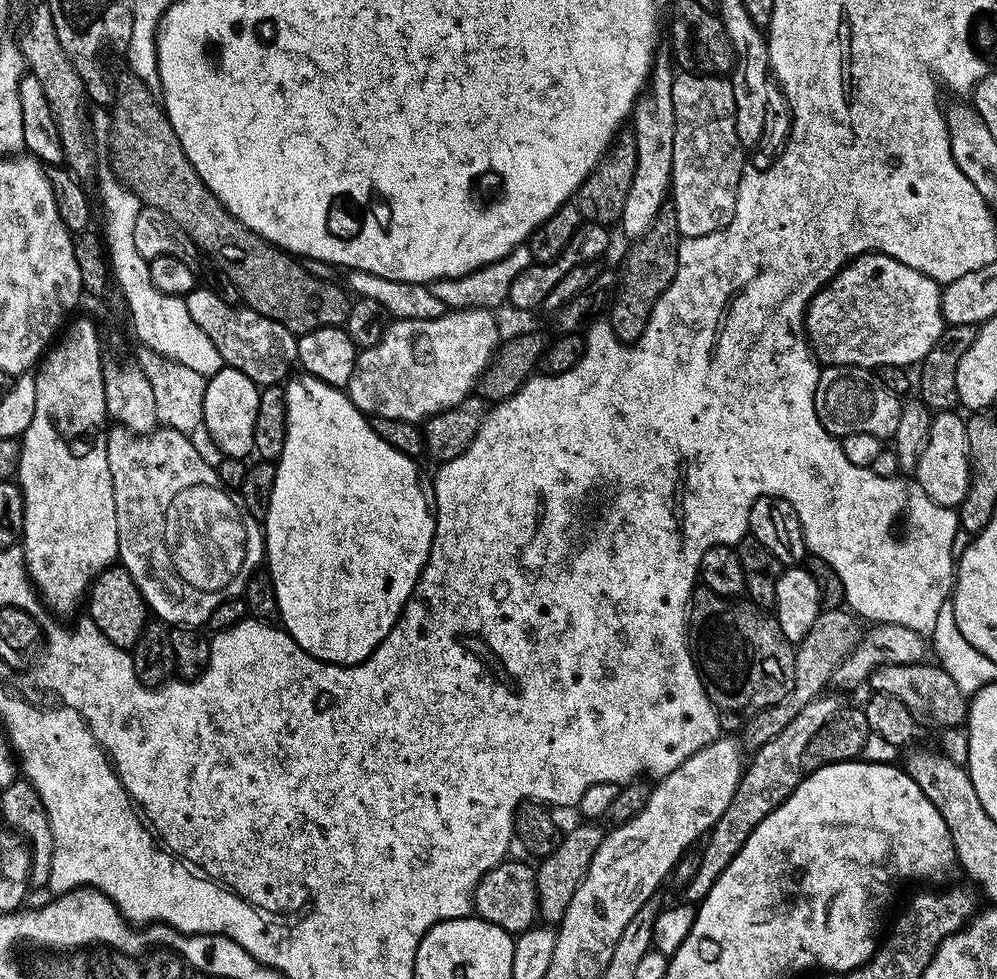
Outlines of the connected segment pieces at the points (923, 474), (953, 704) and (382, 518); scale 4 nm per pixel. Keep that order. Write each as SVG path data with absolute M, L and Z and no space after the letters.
M949 410L935 413L929 426L929 440L918 458L914 480L917 480L919 491L925 492L930 499L943 508L959 509L966 498L966 490L970 486L970 469L968 467L968 425L965 417L959 416L959 411Z
M928 663L881 666L871 674L868 684L873 691L890 694L902 702L919 727L961 727L967 719L966 695L960 692L956 682L946 674L944 668Z
M307 374L293 375L283 385L284 393L284 445L279 460L275 461L276 477L274 494L270 494L268 515L263 517L264 550L266 553L266 572L272 578L276 595L276 610L279 623L285 632L294 638L306 654L324 660L327 664L361 664L372 651L380 645L396 625L396 620L404 604L412 596L414 586L420 577L420 571L428 560L430 546L436 529L436 514L433 501L424 493L424 484L420 481L420 472L416 469L417 461L402 454L390 446L372 428L372 420L357 410L343 387L328 385L317 377Z

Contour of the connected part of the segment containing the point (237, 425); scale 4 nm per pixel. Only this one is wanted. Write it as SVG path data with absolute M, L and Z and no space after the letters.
M227 366L207 379L206 394L203 396L203 427L224 456L247 459L255 449L255 432L260 401L260 388L254 381Z

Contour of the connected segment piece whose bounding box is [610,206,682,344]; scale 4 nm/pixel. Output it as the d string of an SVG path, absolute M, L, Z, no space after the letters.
M666 206L658 214L658 218L654 218L650 230L646 230L646 234L642 234L639 240L631 241L632 249L624 256L624 273L619 273L618 291L610 308L612 329L623 344L634 344L638 338L642 338L650 322L652 307L670 286L676 273L676 255L681 239L676 209Z

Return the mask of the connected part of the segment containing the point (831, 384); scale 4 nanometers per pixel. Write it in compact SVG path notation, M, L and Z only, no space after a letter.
M830 364L820 369L814 406L827 435L843 438L850 434L874 434L884 442L892 438L898 428L902 400L878 382L873 369Z

